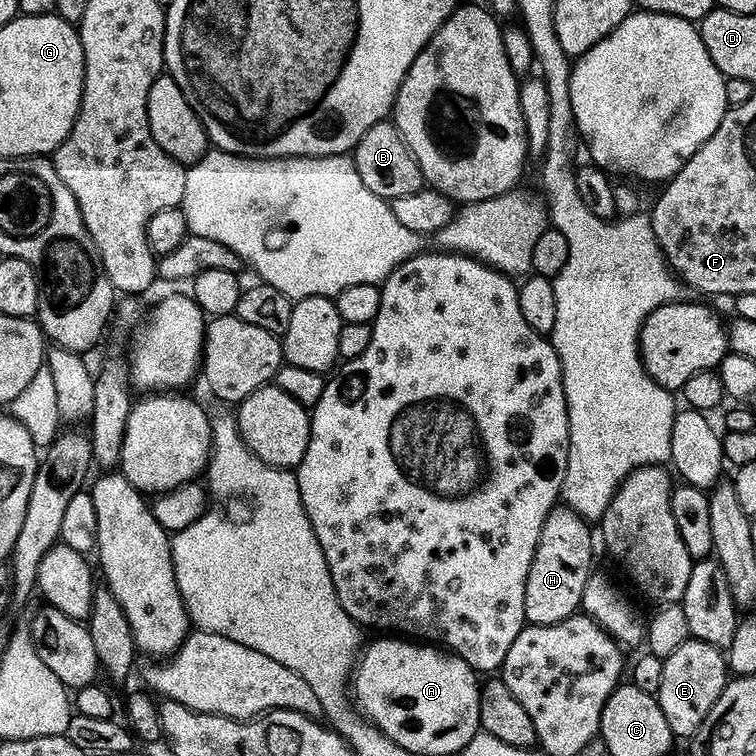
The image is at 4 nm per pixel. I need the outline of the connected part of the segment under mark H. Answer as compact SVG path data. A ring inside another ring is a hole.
M557 506L546 518L534 558L530 562L530 574L526 578L526 602L524 618L530 624L553 624L562 622L567 616L577 615L584 602L586 582L594 575L592 568L592 532L589 521L583 520L573 508Z

